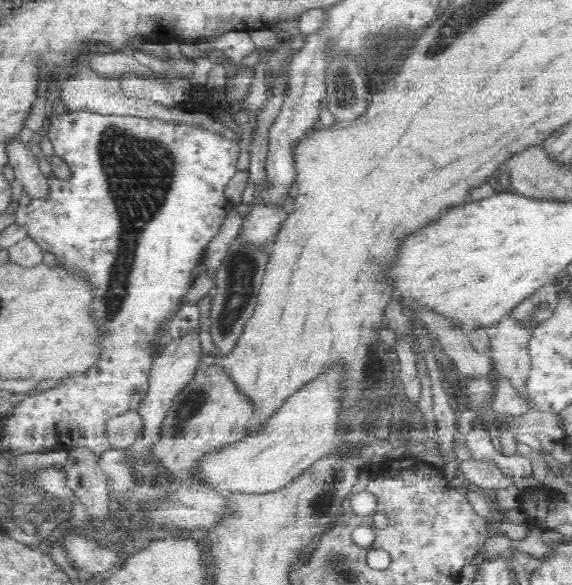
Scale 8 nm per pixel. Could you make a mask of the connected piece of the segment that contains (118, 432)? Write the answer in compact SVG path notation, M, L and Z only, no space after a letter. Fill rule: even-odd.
M135 410L117 417L107 428L107 438L112 442L114 449L131 448L145 437L145 419Z

